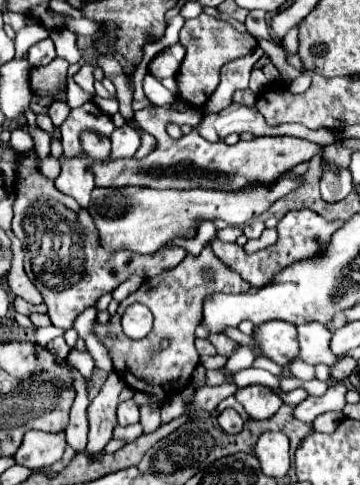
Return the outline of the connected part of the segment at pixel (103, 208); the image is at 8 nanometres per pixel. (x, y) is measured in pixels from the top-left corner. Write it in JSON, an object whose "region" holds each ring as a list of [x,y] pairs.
{"region":[[[283,174],[275,186],[251,186],[243,194],[223,194],[219,190],[151,190],[151,188],[95,188],[89,214],[99,230],[101,246],[107,252],[129,250],[135,254],[153,254],[171,238],[193,238],[197,224],[205,220],[225,220],[229,226],[247,226],[253,216],[265,212],[277,198],[299,186],[299,176]]]}

